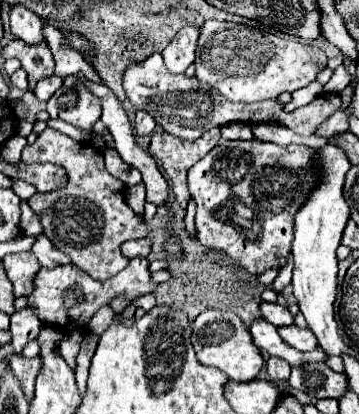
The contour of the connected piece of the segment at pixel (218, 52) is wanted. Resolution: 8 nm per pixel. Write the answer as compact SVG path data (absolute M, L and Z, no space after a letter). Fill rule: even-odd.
M206 21L200 27L194 65L200 83L214 87L230 101L254 103L306 87L326 67L326 61L328 57L318 45L288 41L250 25Z

